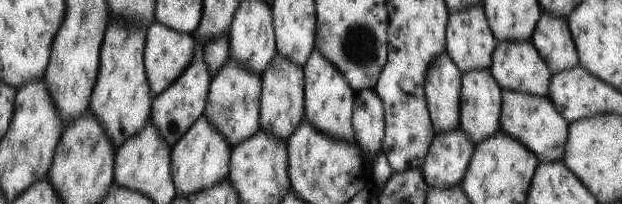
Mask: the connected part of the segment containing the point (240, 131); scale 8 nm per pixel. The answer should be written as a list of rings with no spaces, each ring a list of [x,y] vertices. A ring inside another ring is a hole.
[[[229,58],[212,77],[204,115],[233,147],[260,129],[261,95],[261,76]]]

